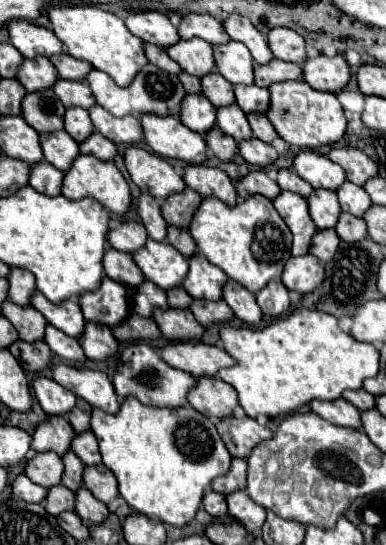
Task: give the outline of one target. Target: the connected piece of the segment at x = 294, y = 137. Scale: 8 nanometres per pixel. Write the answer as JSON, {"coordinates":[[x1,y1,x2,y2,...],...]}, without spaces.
{"coordinates":[[283,81,273,83,269,87,271,93,271,109,267,117,271,119,275,131,285,139,289,145,315,149,321,145,333,145,343,139,347,129,347,119,343,115,343,107,333,93,317,91,309,87,305,81]]}

